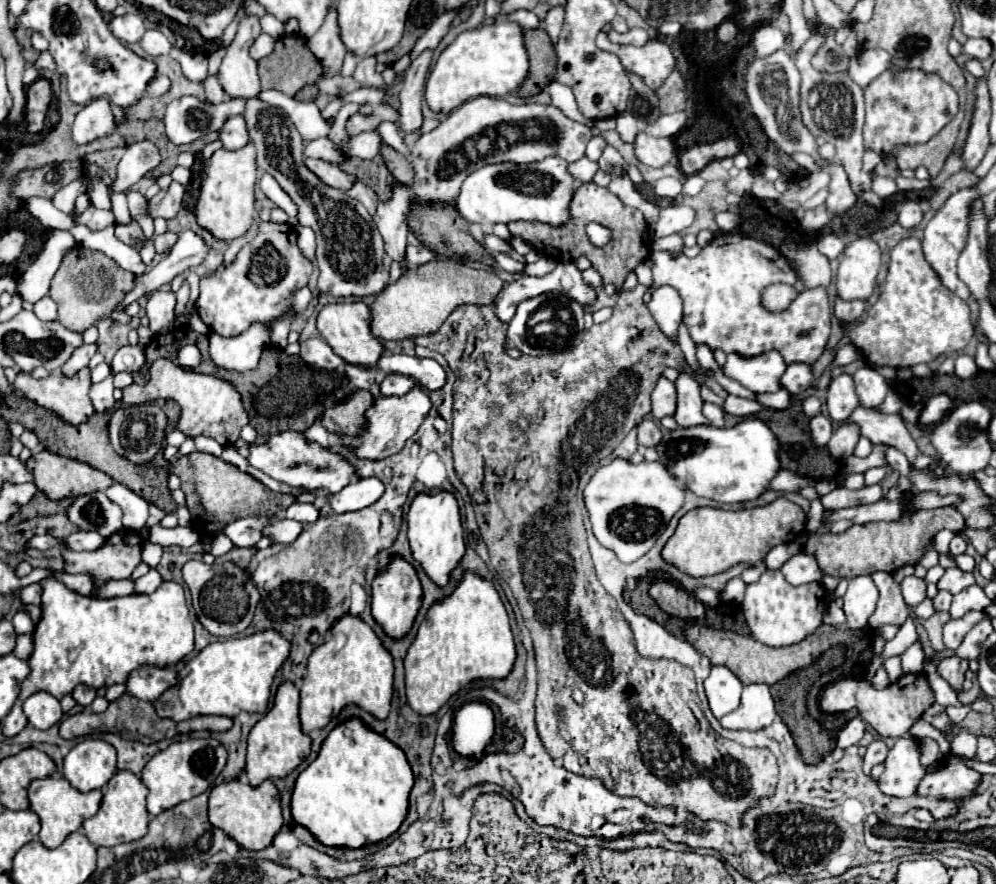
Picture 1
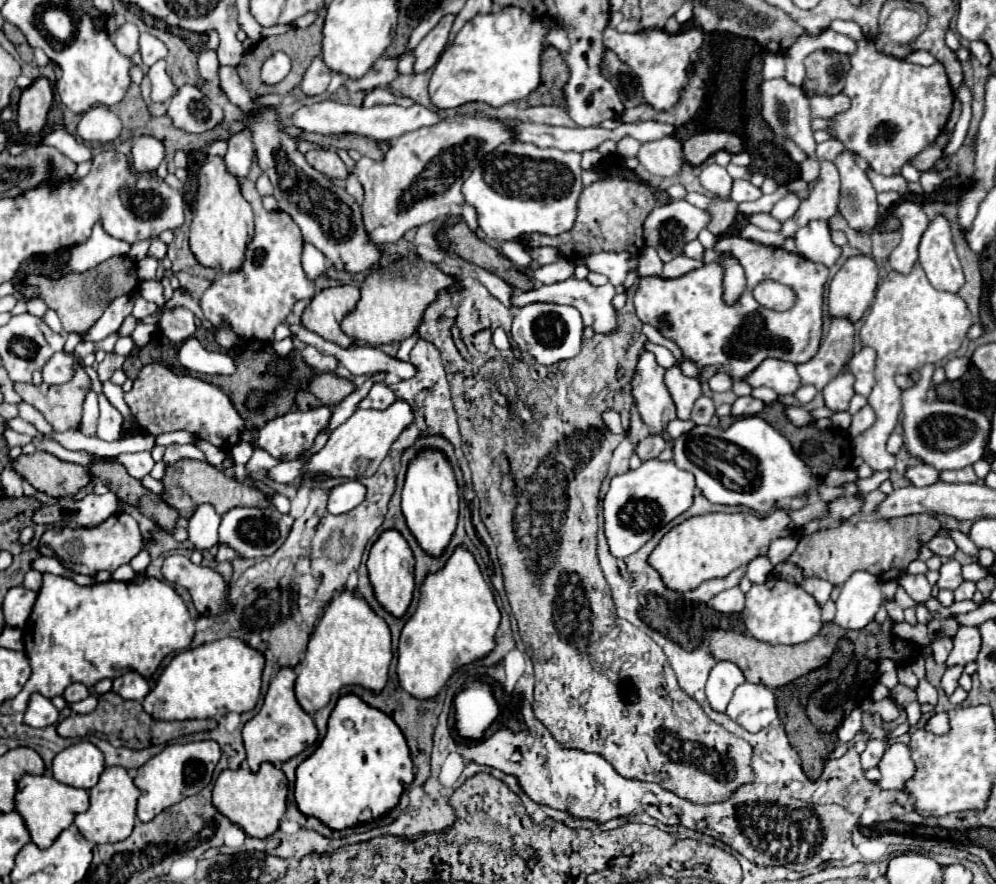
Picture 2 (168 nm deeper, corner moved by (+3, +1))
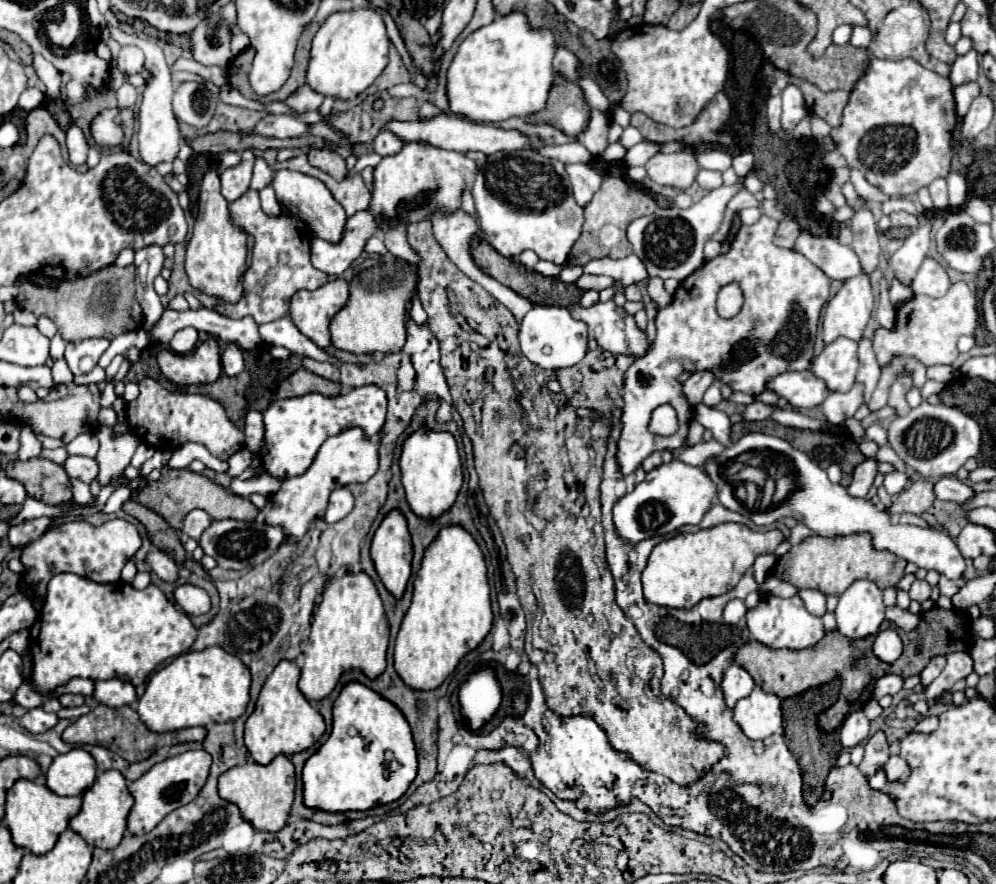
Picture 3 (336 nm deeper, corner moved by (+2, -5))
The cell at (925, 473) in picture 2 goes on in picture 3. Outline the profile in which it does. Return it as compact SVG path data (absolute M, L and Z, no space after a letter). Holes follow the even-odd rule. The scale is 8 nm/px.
M942 477L934 483L934 495L938 499L954 501L954 503L962 505L966 499L970 499L974 495L974 489L956 477Z

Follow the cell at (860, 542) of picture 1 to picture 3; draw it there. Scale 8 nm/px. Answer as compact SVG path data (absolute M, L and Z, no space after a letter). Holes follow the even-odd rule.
M854 533L844 537L812 535L778 559L774 575L798 589L818 589L824 595L840 595L858 579L870 579L880 589L894 587L904 577L904 567L906 561L898 559L894 553L874 549L870 533Z

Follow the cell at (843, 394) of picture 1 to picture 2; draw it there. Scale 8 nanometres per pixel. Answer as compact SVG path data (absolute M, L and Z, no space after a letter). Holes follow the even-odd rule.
M841 373L833 381L829 381L823 389L825 405L831 411L847 411L849 401L855 395L853 383L855 383L855 377L851 377L851 373Z

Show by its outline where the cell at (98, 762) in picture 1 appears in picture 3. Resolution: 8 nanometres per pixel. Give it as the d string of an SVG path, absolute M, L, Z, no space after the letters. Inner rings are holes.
M76 747L52 761L46 773L46 785L56 795L82 795L96 781L96 771L94 757L82 747Z

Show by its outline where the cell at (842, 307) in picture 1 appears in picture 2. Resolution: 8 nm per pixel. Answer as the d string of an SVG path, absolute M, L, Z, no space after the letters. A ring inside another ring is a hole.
M833 319L829 333L821 341L817 355L807 363L797 365L801 383L803 385L809 383L817 391L821 391L839 373L849 371L847 365L853 357L853 347L855 347L855 325L847 319Z

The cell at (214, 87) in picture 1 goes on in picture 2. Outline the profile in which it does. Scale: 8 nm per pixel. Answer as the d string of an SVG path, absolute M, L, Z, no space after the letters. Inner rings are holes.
M201 49L199 51L199 71L203 79L215 79L219 71L217 53L213 49Z

